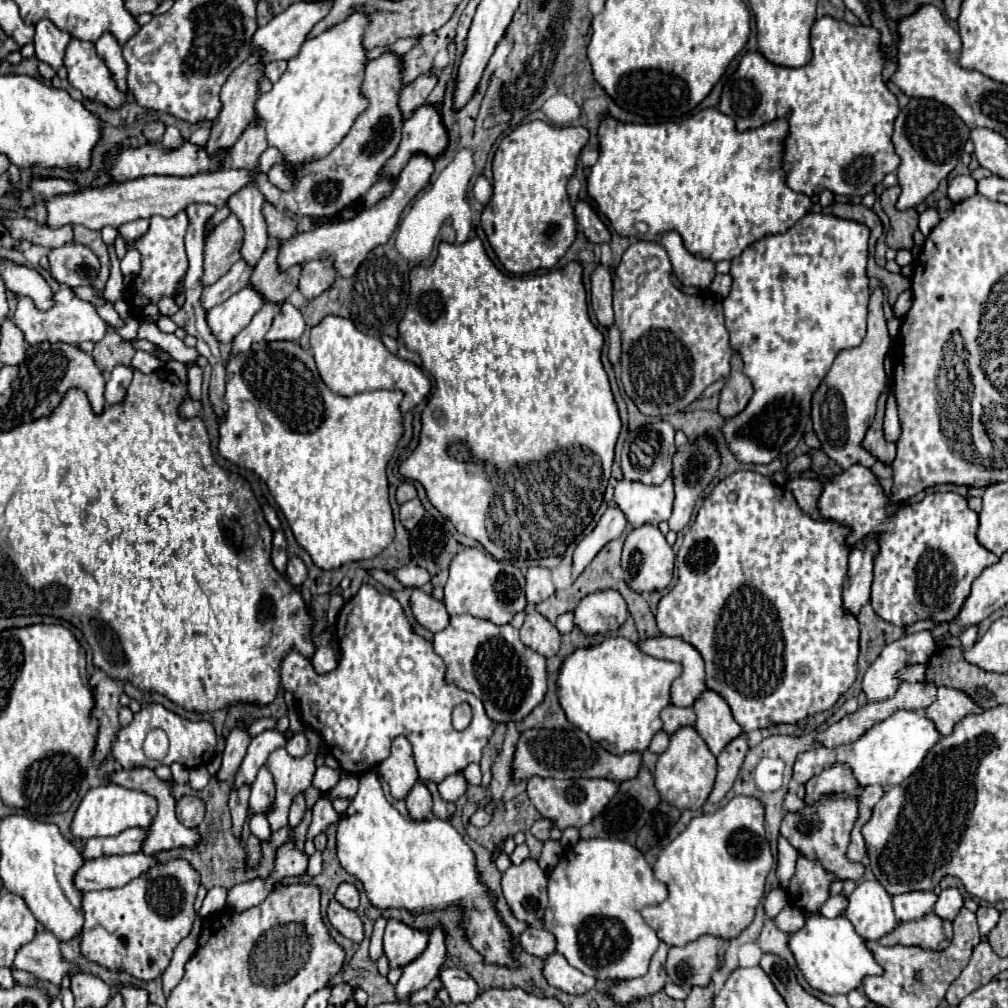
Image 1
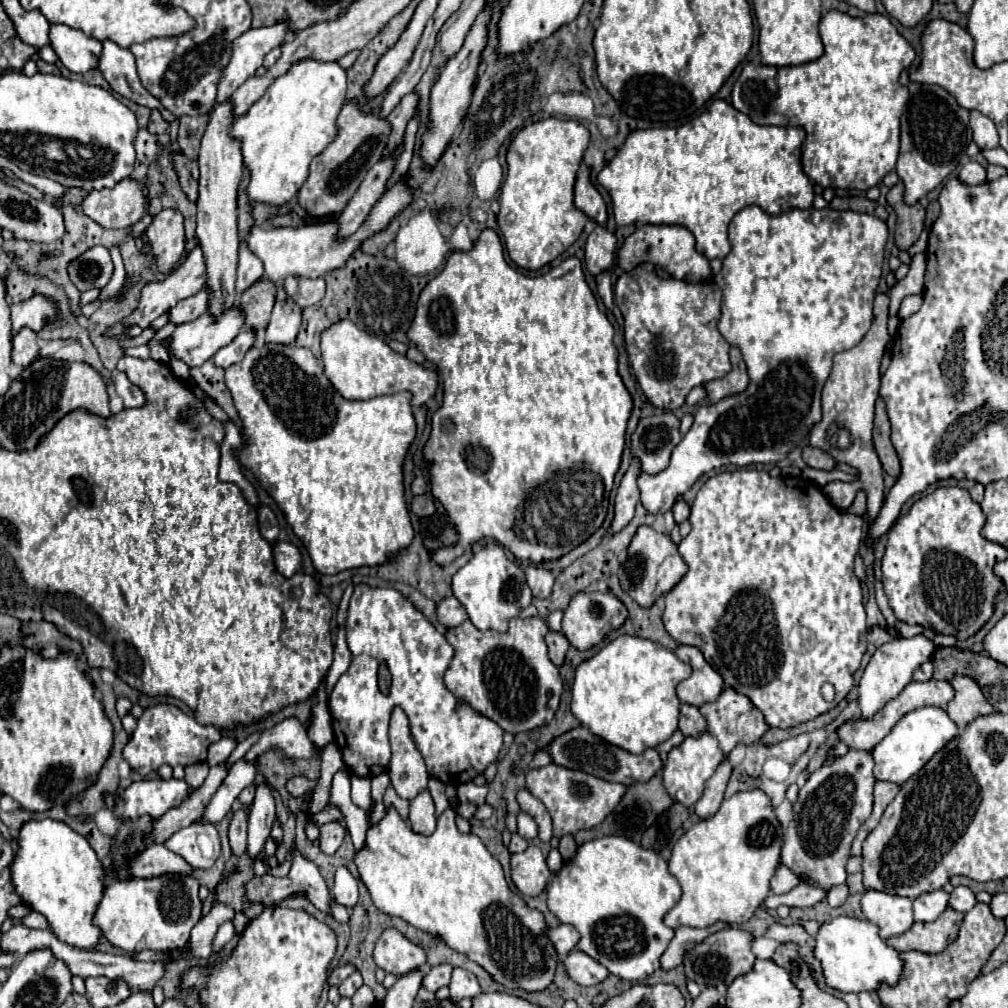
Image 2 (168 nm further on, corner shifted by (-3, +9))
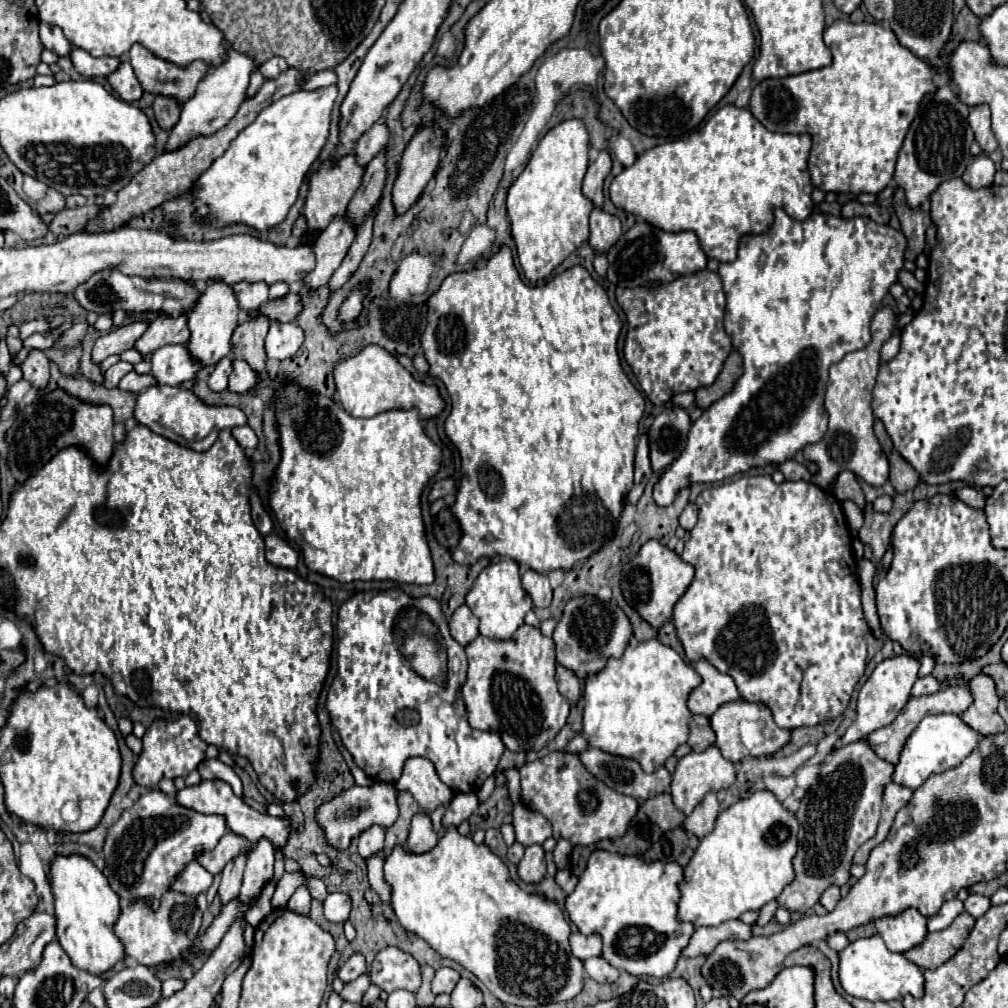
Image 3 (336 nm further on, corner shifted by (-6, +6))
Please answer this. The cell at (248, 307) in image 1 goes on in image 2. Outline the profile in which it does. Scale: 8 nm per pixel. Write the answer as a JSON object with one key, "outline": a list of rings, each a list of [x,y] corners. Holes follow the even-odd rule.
{"outline":[[[235,304],[227,310],[227,314],[223,314],[223,318],[219,318],[219,322],[211,322],[211,318],[203,314],[195,322],[187,322],[187,326],[177,326],[171,334],[169,348],[175,358],[183,360],[189,368],[195,368],[227,346],[241,332],[241,328],[243,314],[239,314]]]}

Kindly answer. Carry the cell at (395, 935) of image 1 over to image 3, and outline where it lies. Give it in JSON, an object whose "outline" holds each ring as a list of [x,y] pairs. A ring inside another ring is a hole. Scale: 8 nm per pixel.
{"outline":[[[392,945],[382,949],[372,961],[370,979],[388,993],[396,989],[408,989],[416,993],[422,981],[418,961],[414,961],[414,957],[408,953],[402,953],[402,949],[394,949]]]}

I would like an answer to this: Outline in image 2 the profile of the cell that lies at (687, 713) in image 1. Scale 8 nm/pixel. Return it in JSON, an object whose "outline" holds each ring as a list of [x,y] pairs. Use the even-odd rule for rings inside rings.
{"outline":[[[681,704],[681,716],[679,716],[679,730],[683,732],[683,736],[693,736],[697,738],[699,734],[703,734],[707,728],[705,718],[701,716],[697,706],[691,704]]]}

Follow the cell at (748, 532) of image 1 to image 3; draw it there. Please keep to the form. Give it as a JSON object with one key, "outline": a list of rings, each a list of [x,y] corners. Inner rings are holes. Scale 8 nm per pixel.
{"outline":[[[744,475],[736,481],[704,489],[696,499],[696,507],[698,507],[698,523],[690,531],[690,539],[682,553],[682,559],[694,565],[696,575],[690,587],[686,589],[686,593],[674,605],[674,615],[672,615],[672,623],[676,627],[678,639],[686,651],[688,661],[696,663],[700,657],[706,657],[718,671],[730,675],[736,681],[742,699],[764,703],[766,707],[770,707],[776,725],[782,729],[792,731],[798,727],[814,727],[824,719],[836,719],[838,715],[842,715],[866,667],[864,635],[868,633],[868,623],[864,621],[862,599],[860,599],[862,591],[854,575],[856,559],[852,553],[850,529],[844,519],[842,503],[832,493],[824,491],[822,487],[810,481],[784,481],[776,485],[770,475]]]}

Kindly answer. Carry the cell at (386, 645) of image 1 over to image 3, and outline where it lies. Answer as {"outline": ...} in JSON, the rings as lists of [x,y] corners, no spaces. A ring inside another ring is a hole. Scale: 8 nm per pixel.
{"outline":[[[402,589],[356,593],[346,603],[342,603],[338,611],[338,673],[330,685],[326,701],[332,725],[338,729],[342,743],[354,757],[356,765],[374,781],[394,783],[400,777],[408,757],[428,757],[434,763],[438,777],[454,793],[476,793],[482,783],[496,771],[504,753],[504,743],[496,733],[472,729],[464,721],[462,711],[454,729],[438,719],[438,707],[442,703],[452,705],[458,699],[460,685],[464,683],[464,669],[460,675],[452,673],[448,679],[444,679],[446,685],[424,679],[412,669],[394,639],[394,621],[406,607],[416,607],[434,621],[444,637],[448,657],[460,657],[464,667],[464,649],[450,635],[446,617],[434,599],[412,599]],[[400,711],[414,711],[418,719],[410,725],[402,725],[400,721],[392,723],[392,717],[396,719]]]}

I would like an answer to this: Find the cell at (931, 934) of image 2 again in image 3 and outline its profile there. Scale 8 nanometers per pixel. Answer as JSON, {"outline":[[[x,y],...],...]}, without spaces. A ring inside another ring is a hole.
{"outline":[[[962,911],[952,921],[950,927],[928,933],[920,945],[908,949],[902,955],[922,969],[936,969],[942,963],[946,963],[964,945],[964,939],[968,937],[972,927],[974,927],[974,917]]]}

